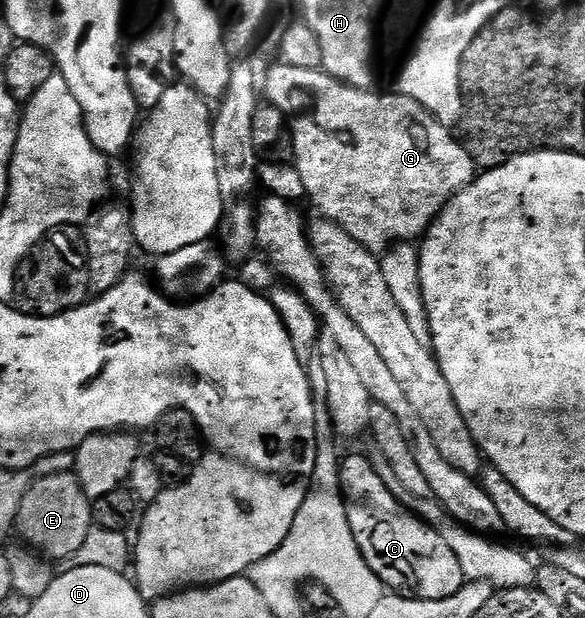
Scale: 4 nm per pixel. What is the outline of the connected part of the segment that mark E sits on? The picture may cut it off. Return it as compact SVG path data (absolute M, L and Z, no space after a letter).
M55 472L46 474L42 478L35 478L34 483L28 488L24 500L18 509L16 523L17 533L22 533L22 538L27 547L33 548L47 560L54 558L73 559L85 547L91 530L95 529L94 507L91 498L84 492L84 488L77 473Z

